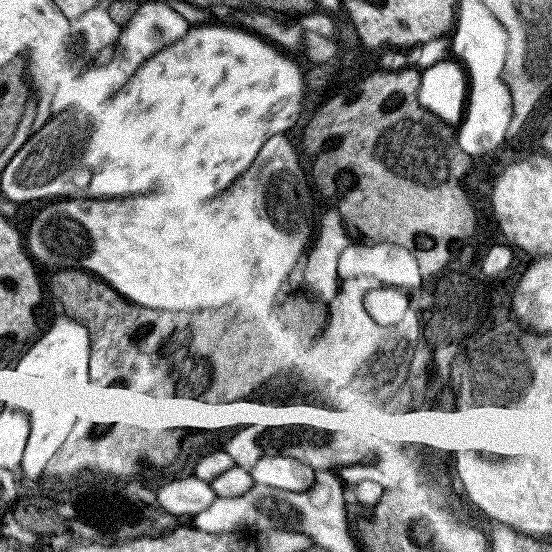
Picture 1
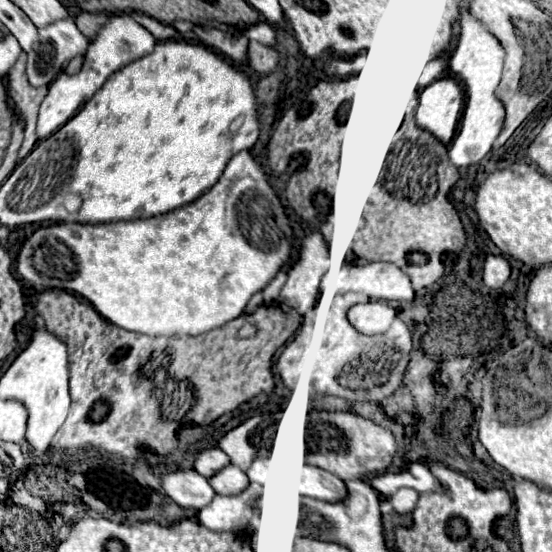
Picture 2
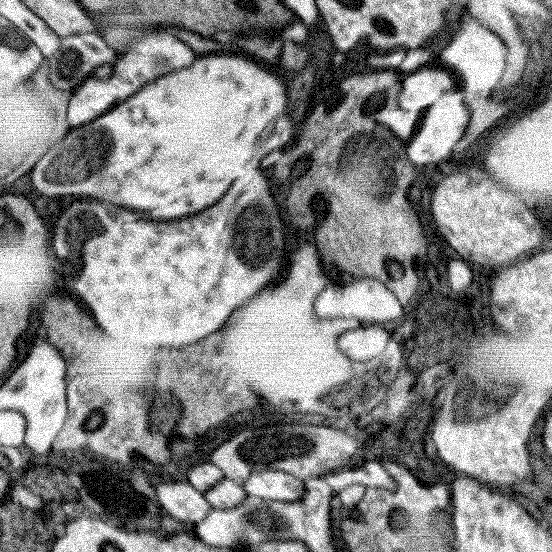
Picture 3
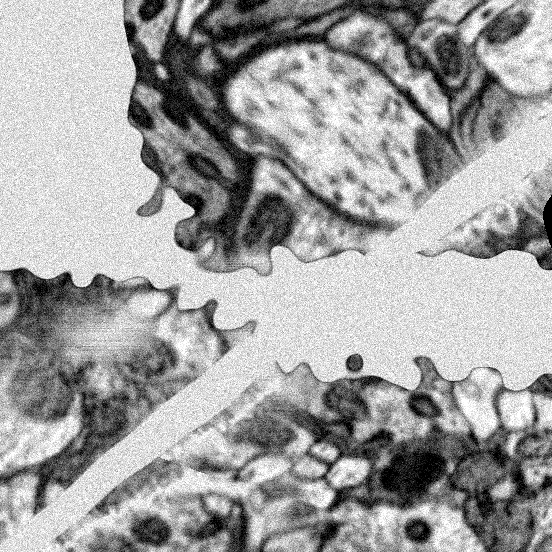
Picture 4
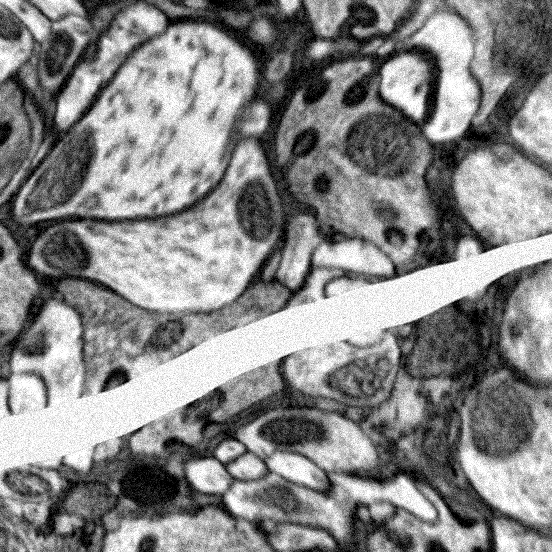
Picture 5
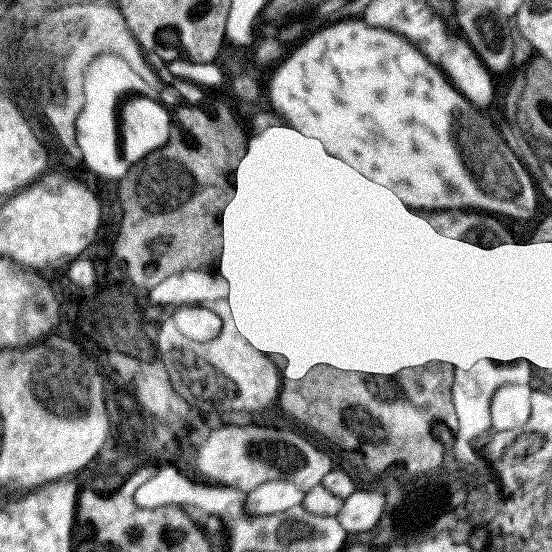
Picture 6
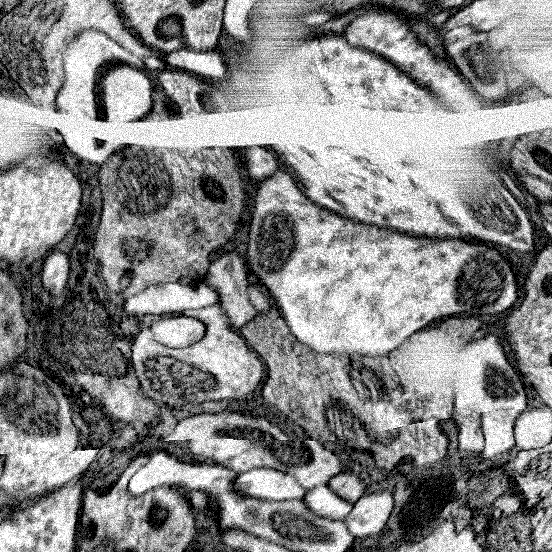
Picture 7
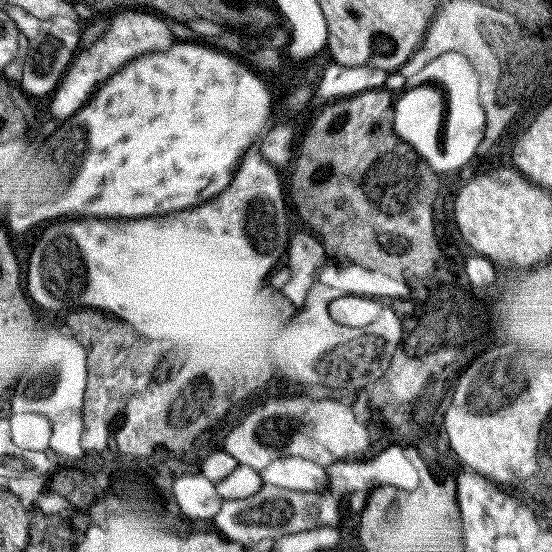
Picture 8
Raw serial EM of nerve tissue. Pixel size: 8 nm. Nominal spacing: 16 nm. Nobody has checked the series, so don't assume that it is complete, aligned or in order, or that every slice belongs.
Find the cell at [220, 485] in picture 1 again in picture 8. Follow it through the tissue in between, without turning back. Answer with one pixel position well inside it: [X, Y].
[244, 483]

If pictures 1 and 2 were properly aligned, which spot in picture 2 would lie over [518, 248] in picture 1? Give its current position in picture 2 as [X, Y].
[514, 258]

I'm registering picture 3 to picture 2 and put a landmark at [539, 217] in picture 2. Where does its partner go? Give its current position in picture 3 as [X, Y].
[493, 223]

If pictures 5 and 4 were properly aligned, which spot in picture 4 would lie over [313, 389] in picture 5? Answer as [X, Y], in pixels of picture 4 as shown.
[193, 370]

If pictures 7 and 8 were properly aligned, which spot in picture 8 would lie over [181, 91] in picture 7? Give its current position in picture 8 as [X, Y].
[367, 112]

